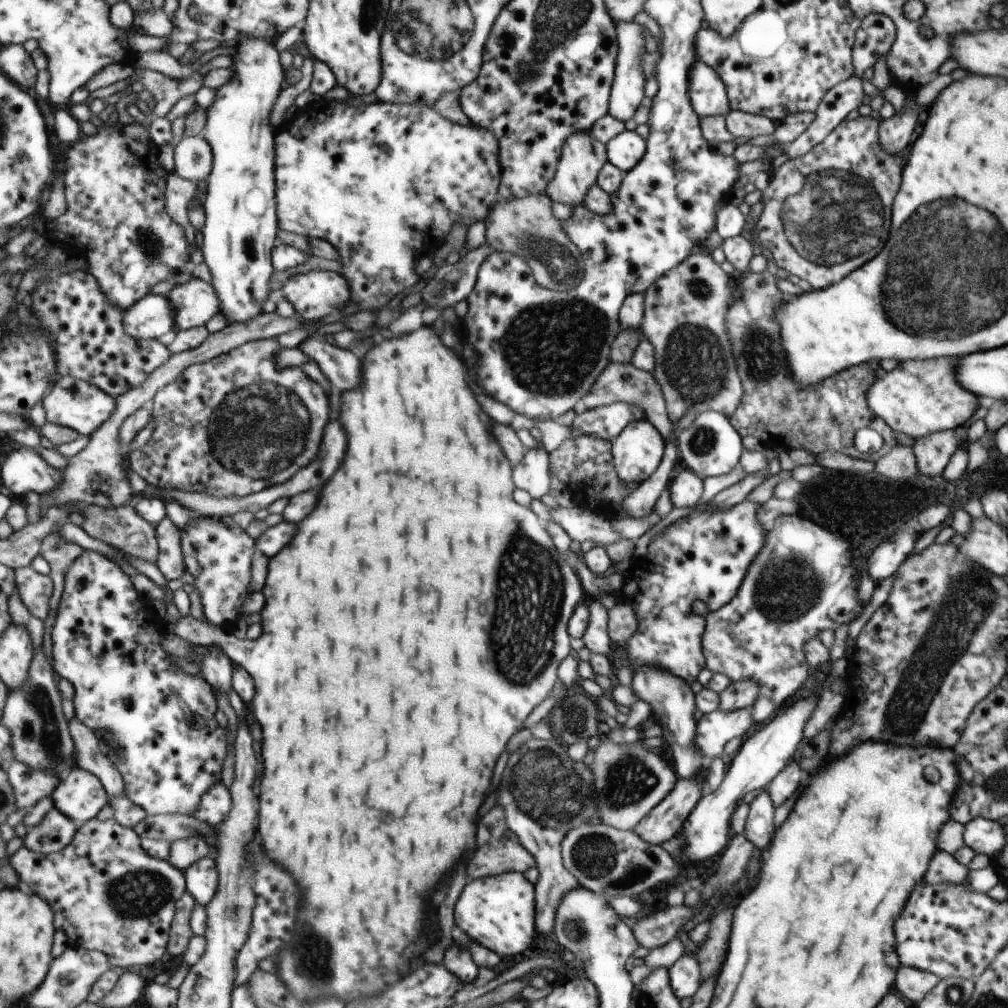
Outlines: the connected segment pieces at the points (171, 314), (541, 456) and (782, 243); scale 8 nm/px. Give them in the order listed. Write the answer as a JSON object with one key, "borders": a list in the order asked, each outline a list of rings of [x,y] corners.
{"borders":[[[[150,293],[139,300],[126,314],[126,330],[138,340],[162,338],[168,332],[178,332],[178,314],[169,296]]],[[[537,426],[529,431],[540,446],[536,450],[525,448],[522,462],[512,466],[513,480],[516,480],[516,488],[521,488],[533,499],[540,500],[544,494],[550,492],[549,453],[542,446],[542,434]]],[[[860,115],[853,120],[844,119],[808,154],[805,154],[802,158],[788,159],[776,171],[771,170],[769,172],[769,184],[762,190],[761,201],[764,202],[764,209],[755,229],[756,234],[759,234],[760,244],[764,250],[770,251],[772,254],[772,265],[774,267],[784,268],[789,274],[795,274],[798,278],[806,280],[813,289],[824,290],[845,279],[848,274],[856,271],[857,268],[864,266],[868,260],[872,260],[884,248],[884,242],[888,238],[886,236],[886,232],[888,232],[888,224],[886,222],[890,222],[890,206],[892,206],[892,202],[894,202],[894,198],[896,198],[896,194],[900,190],[904,160],[902,160],[902,155],[890,156],[885,151],[885,148],[882,148],[881,137],[878,136],[879,127],[881,127],[880,122],[876,118],[868,118],[868,116]]]]}

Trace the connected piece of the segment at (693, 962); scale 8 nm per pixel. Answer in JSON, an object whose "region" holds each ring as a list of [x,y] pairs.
{"region":[[[683,954],[670,967],[670,984],[679,998],[690,998],[701,988],[700,966],[695,956]]]}

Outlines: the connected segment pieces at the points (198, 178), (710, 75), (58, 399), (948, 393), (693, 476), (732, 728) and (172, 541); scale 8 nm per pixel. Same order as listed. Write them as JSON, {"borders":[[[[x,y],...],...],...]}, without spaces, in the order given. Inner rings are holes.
{"borders":[[[[186,137],[174,149],[178,175],[196,184],[209,180],[215,167],[215,152],[206,137]]],[[[700,59],[694,62],[694,67],[690,70],[688,90],[693,109],[700,118],[730,114],[731,104],[722,78]]],[[[74,376],[59,377],[52,392],[44,400],[48,422],[56,422],[78,430],[81,435],[91,436],[100,430],[118,410],[118,397],[102,390],[98,385],[78,380]]],[[[956,358],[904,361],[870,386],[866,398],[869,408],[894,432],[921,438],[934,432],[963,426],[976,410],[976,396],[956,380]]],[[[684,470],[672,478],[669,494],[676,508],[694,508],[704,492],[704,482],[694,471]]],[[[749,708],[735,710],[734,712],[717,710],[702,716],[697,722],[696,736],[694,736],[694,744],[702,752],[702,758],[704,759],[702,766],[708,768],[712,764],[711,759],[724,756],[724,746],[726,746],[728,740],[740,738],[740,736],[745,739],[755,727],[752,712]]],[[[166,517],[157,526],[157,534],[161,546],[158,564],[161,572],[168,581],[182,578],[189,570],[186,564],[182,530],[176,526],[172,518]]]]}

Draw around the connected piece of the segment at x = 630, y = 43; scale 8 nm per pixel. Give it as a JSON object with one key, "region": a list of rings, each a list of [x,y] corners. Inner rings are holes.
{"region":[[[615,22],[616,36],[619,44],[617,54],[615,77],[611,88],[608,113],[610,116],[625,123],[636,114],[644,98],[644,85],[646,78],[642,68],[642,56],[646,53],[646,28],[636,22]]]}

